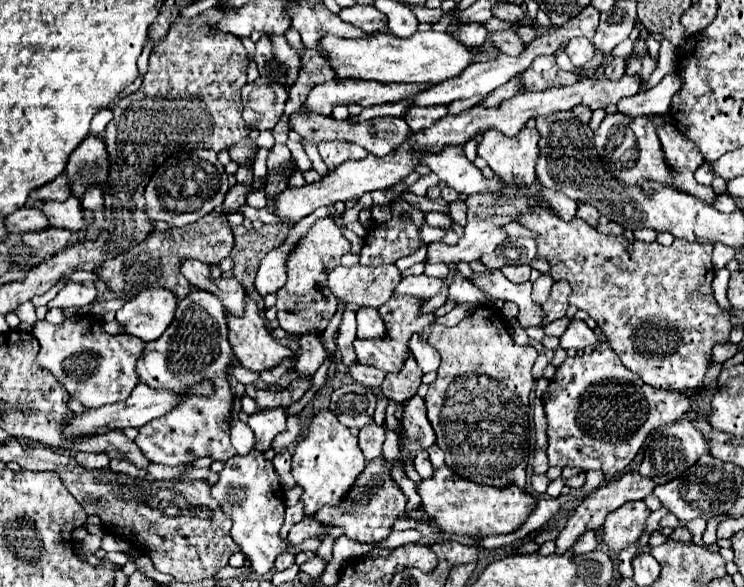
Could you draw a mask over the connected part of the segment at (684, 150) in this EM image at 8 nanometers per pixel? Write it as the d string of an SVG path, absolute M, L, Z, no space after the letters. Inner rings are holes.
M673 124L659 126L657 136L663 148L667 166L675 173L673 179L675 188L713 206L717 198L713 188L701 186L693 178L693 172L703 164L703 154L699 152L699 148L695 148L695 144L691 144L691 140L687 140L687 136L683 136L683 132L679 132Z

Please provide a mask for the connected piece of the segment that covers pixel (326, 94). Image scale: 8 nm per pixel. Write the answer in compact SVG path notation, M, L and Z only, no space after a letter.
M325 82L321 86L315 86L305 104L301 106L307 112L317 112L331 116L331 110L339 104L361 104L377 106L387 104L391 100L405 100L407 96L415 96L415 92L423 92L427 84L379 84L379 82Z

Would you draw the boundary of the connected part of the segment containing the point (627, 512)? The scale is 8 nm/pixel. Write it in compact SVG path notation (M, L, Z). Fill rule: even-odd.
M643 500L627 502L611 512L603 524L603 540L613 550L623 550L637 542L645 530L649 510Z

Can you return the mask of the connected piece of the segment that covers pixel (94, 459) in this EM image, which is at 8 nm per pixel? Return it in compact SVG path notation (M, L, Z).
M79 452L75 456L75 460L79 462L79 466L87 468L87 470L99 470L99 468L109 468L109 458L107 454L87 454L87 452Z

